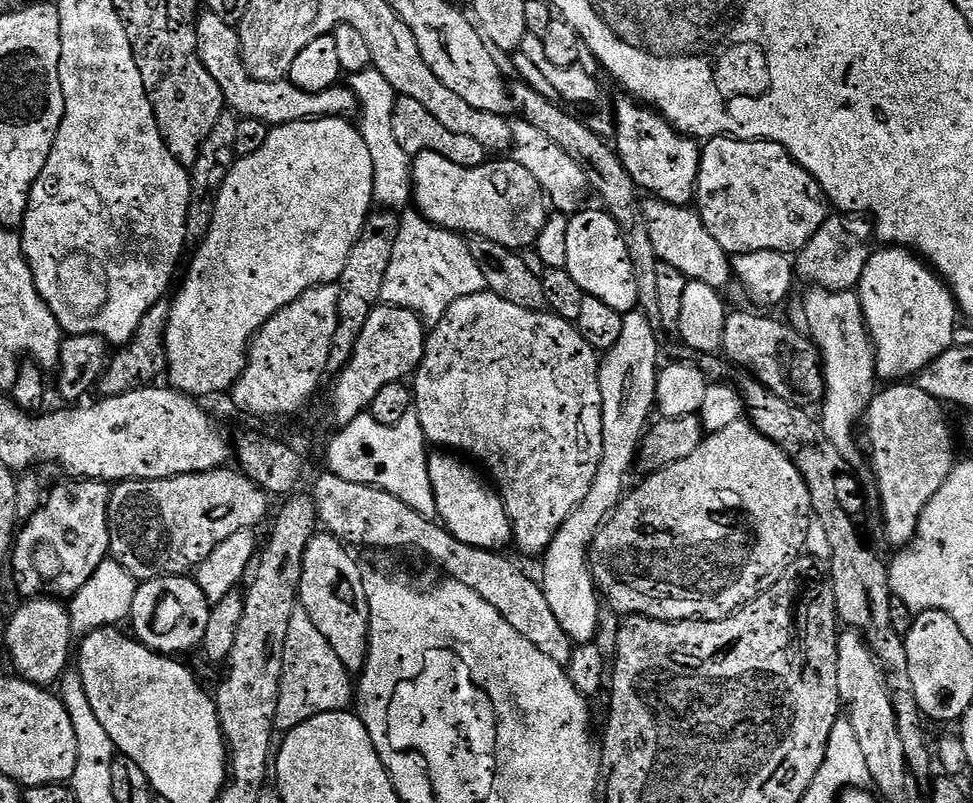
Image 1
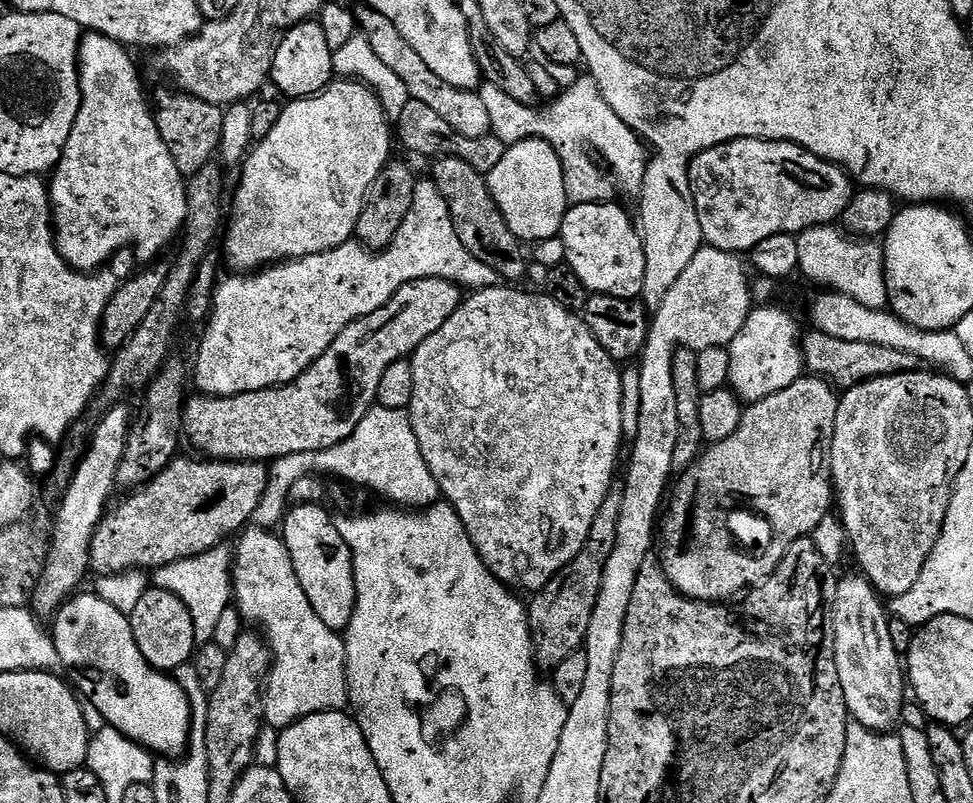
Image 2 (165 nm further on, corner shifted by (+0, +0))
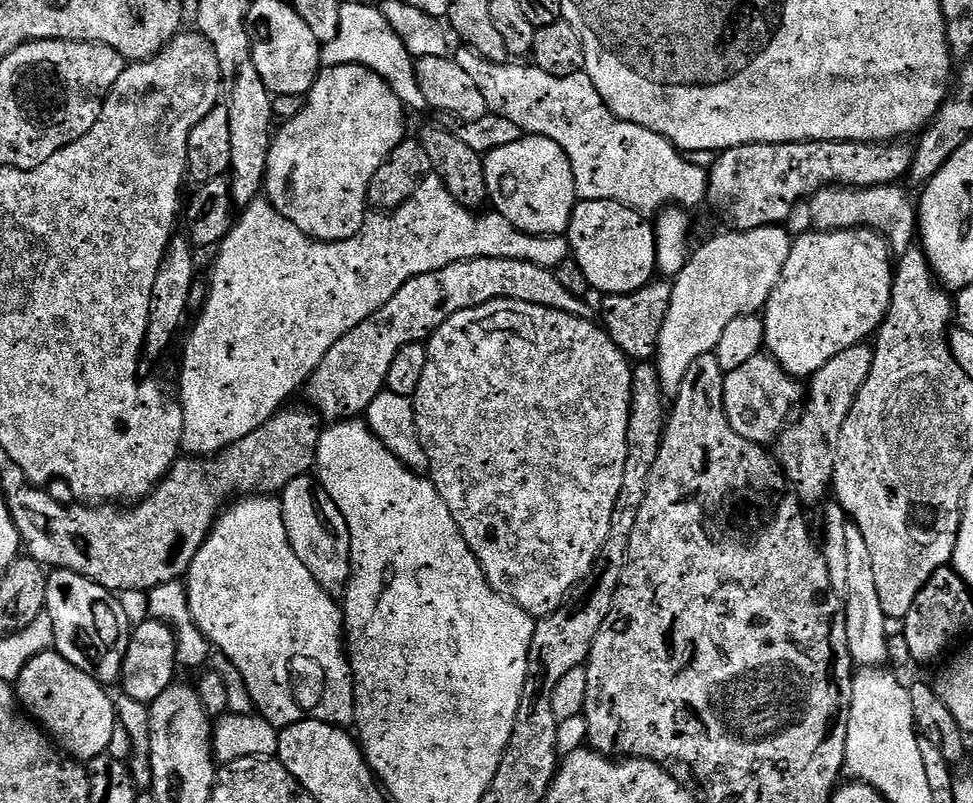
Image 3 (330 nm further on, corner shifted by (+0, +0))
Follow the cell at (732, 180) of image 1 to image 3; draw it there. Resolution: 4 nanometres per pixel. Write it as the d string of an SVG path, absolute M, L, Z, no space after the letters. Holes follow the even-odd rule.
M809 140L803 144L743 144L728 148L715 157L708 173L707 203L728 223L729 229L749 232L759 228L780 226L787 221L794 206L807 201L823 188L877 188L887 184L899 185L900 179L912 170L914 148L908 142L855 144L849 140Z

